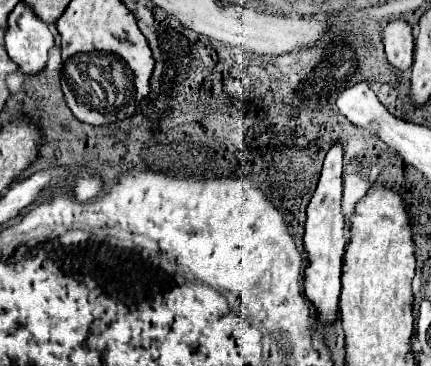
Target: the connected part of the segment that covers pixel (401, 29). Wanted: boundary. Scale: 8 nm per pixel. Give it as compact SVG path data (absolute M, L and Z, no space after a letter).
M396 19L384 25L382 29L382 41L386 47L388 61L400 69L406 71L412 65L412 53L414 53L414 37L412 27L404 19Z

